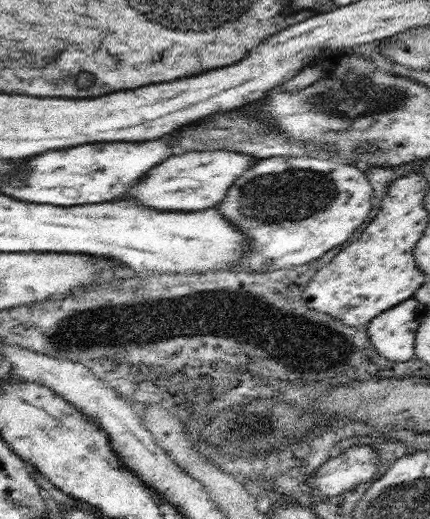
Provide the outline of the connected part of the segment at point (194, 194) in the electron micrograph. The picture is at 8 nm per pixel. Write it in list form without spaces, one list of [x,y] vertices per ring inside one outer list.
[[[215,150],[215,152],[185,152],[181,156],[171,156],[163,160],[155,170],[151,170],[135,188],[129,190],[129,200],[137,200],[147,208],[185,208],[185,210],[205,210],[211,206],[217,206],[225,194],[227,188],[236,181],[237,176],[243,174],[243,170],[256,165],[257,160],[227,152],[227,150]]]

